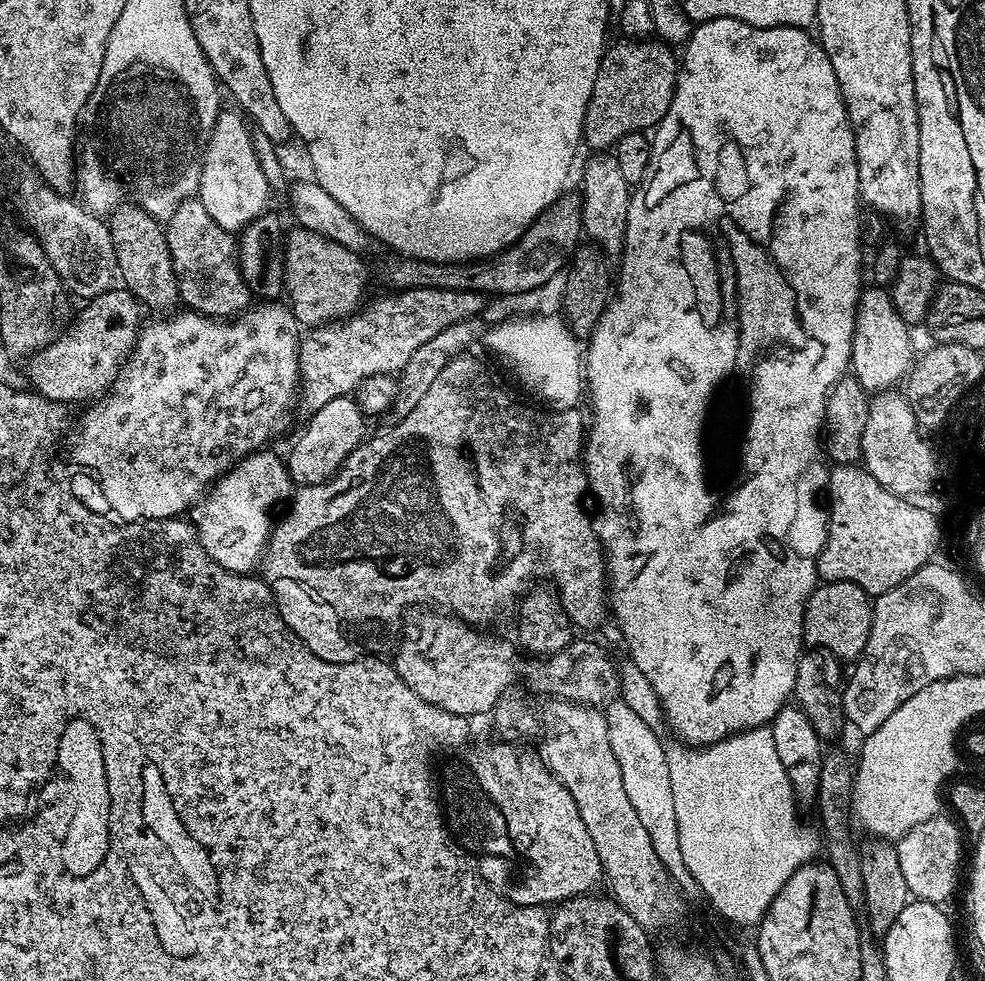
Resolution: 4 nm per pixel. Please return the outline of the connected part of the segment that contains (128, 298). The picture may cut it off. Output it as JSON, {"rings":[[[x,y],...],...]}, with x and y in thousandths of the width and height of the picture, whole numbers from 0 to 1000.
{"rings":[[[118,292],[99,303],[90,305],[77,322],[73,334],[60,339],[57,346],[28,365],[32,371],[35,391],[53,406],[85,406],[106,398],[106,393],[120,379],[122,367],[130,364],[146,328],[146,316],[139,303],[126,292]]]}

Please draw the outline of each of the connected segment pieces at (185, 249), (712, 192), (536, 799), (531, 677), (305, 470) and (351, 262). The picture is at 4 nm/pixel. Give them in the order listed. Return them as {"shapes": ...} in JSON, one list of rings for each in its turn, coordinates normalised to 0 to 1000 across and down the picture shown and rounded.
{"shapes":[[[[203,203],[186,204],[177,214],[177,218],[171,221],[166,239],[172,249],[173,263],[176,265],[177,279],[180,281],[180,294],[186,295],[187,303],[194,307],[197,316],[201,316],[204,322],[214,324],[239,324],[253,313],[254,299],[252,288],[244,278],[241,242],[221,230],[221,226],[217,226],[217,222],[209,218],[209,210],[205,210]]],[[[725,18],[725,19],[724,19],[724,20],[712,20],[712,21],[710,21],[710,23],[708,23],[708,24],[707,24],[707,25],[706,25],[706,28],[704,28],[704,30],[703,30],[703,36],[702,36],[702,37],[699,37],[699,38],[698,38],[698,40],[697,40],[697,42],[696,42],[696,44],[695,44],[695,45],[694,45],[694,46],[693,46],[693,49],[692,49],[692,52],[694,52],[694,57],[693,57],[693,53],[692,53],[692,60],[691,60],[691,61],[690,61],[690,62],[689,62],[689,65],[688,65],[688,72],[687,72],[687,74],[686,74],[686,95],[685,95],[685,96],[684,96],[684,100],[683,100],[683,101],[682,101],[682,103],[681,103],[681,104],[680,104],[680,112],[676,112],[676,116],[675,116],[675,117],[674,117],[674,119],[672,119],[672,121],[671,121],[671,122],[670,122],[670,124],[669,124],[669,126],[667,126],[667,127],[666,127],[666,129],[665,129],[665,131],[664,131],[664,138],[663,138],[663,139],[662,139],[662,140],[661,140],[661,145],[662,145],[662,156],[661,156],[661,157],[660,157],[660,165],[659,165],[659,166],[658,166],[658,172],[657,172],[657,173],[656,173],[656,177],[655,177],[655,178],[654,178],[654,181],[653,181],[653,183],[651,183],[651,185],[650,185],[650,187],[649,187],[649,188],[647,188],[647,189],[645,189],[645,192],[644,192],[644,195],[643,195],[643,196],[642,196],[642,197],[641,197],[641,200],[640,200],[640,203],[639,203],[639,206],[638,206],[638,217],[637,217],[637,218],[636,218],[636,243],[635,243],[635,244],[634,244],[634,256],[632,256],[632,258],[631,258],[631,262],[630,262],[630,263],[629,263],[629,264],[628,264],[628,267],[627,267],[627,268],[629,268],[629,286],[627,286],[627,287],[626,287],[626,290],[625,290],[625,286],[624,286],[624,290],[623,290],[623,301],[622,301],[622,302],[621,302],[621,303],[620,303],[620,305],[618,305],[618,307],[617,307],[617,313],[616,313],[616,314],[614,314],[614,316],[613,316],[613,319],[612,319],[612,320],[611,320],[611,324],[610,324],[610,325],[609,325],[609,327],[608,327],[608,328],[607,328],[607,332],[606,332],[606,333],[605,333],[605,335],[604,335],[604,336],[603,336],[603,337],[602,337],[602,338],[601,338],[601,340],[600,340],[600,344],[599,344],[599,346],[598,346],[598,347],[597,347],[597,348],[596,348],[596,351],[597,351],[597,350],[598,350],[598,351],[597,351],[597,353],[596,353],[596,351],[595,351],[595,400],[596,400],[596,403],[597,403],[597,404],[598,404],[598,405],[599,405],[599,404],[600,404],[600,403],[601,403],[601,424],[600,424],[600,420],[599,420],[599,435],[598,435],[598,436],[597,436],[597,437],[596,437],[596,440],[595,440],[595,448],[594,448],[594,450],[593,450],[593,461],[594,461],[594,469],[595,469],[595,477],[596,477],[596,478],[598,478],[598,479],[599,479],[599,491],[600,491],[600,493],[605,493],[605,506],[604,506],[604,508],[603,508],[603,514],[606,514],[606,516],[607,516],[607,517],[609,517],[609,519],[607,519],[607,520],[606,520],[606,522],[605,522],[605,519],[604,519],[604,522],[603,522],[603,533],[604,533],[604,536],[605,536],[605,545],[606,545],[606,546],[608,546],[608,547],[609,547],[609,556],[610,556],[610,557],[611,557],[611,558],[613,558],[613,573],[614,573],[614,576],[615,576],[615,590],[616,590],[616,592],[617,592],[617,601],[618,601],[618,604],[619,604],[619,628],[620,628],[620,631],[622,631],[622,630],[623,630],[623,631],[625,631],[625,636],[626,636],[626,638],[627,638],[627,639],[629,639],[629,644],[630,644],[630,646],[631,646],[631,647],[634,647],[634,656],[635,656],[635,659],[636,659],[636,660],[638,660],[638,665],[636,665],[636,669],[637,669],[637,672],[639,672],[639,673],[642,673],[642,674],[643,674],[643,675],[644,675],[644,679],[648,679],[648,683],[652,683],[652,687],[654,687],[654,688],[655,688],[655,689],[656,689],[656,695],[658,695],[658,696],[659,696],[659,697],[660,697],[660,699],[662,699],[662,700],[663,700],[663,701],[664,701],[664,707],[665,707],[665,708],[666,708],[666,712],[667,712],[667,714],[669,714],[669,716],[670,716],[670,722],[671,722],[671,724],[672,724],[672,725],[674,725],[674,734],[675,734],[675,735],[676,735],[676,738],[679,738],[679,740],[680,740],[680,741],[682,741],[682,746],[683,746],[683,748],[684,748],[684,749],[686,749],[686,750],[683,750],[683,751],[685,751],[685,753],[686,753],[686,754],[687,754],[687,755],[690,755],[690,756],[693,756],[693,757],[695,757],[695,758],[697,758],[697,759],[699,759],[699,760],[718,760],[718,759],[720,759],[720,758],[724,758],[724,757],[725,757],[725,756],[727,756],[727,755],[729,755],[729,754],[735,754],[735,753],[737,753],[737,751],[739,751],[739,750],[744,750],[744,748],[745,748],[745,747],[747,747],[747,746],[756,746],[756,745],[757,745],[757,744],[761,744],[761,743],[762,743],[762,742],[775,742],[775,741],[777,741],[777,740],[780,740],[780,739],[783,739],[783,736],[784,736],[784,733],[785,733],[785,732],[787,732],[787,730],[789,730],[789,729],[790,729],[790,727],[791,727],[791,726],[792,726],[792,725],[794,725],[794,724],[795,724],[795,722],[797,722],[797,721],[798,721],[798,719],[799,719],[799,718],[800,718],[800,717],[801,717],[801,714],[802,714],[802,710],[803,710],[803,709],[804,709],[804,708],[805,708],[805,706],[806,706],[806,695],[807,695],[807,694],[808,694],[808,677],[809,677],[809,675],[810,675],[810,674],[811,674],[811,673],[812,673],[812,666],[813,666],[813,664],[814,664],[814,662],[815,662],[815,661],[816,661],[816,660],[817,660],[817,654],[816,654],[816,623],[817,623],[817,622],[818,622],[818,618],[819,618],[819,617],[820,617],[820,611],[822,611],[822,610],[823,610],[823,609],[824,609],[824,602],[825,602],[825,601],[826,601],[826,600],[827,600],[827,599],[829,599],[829,598],[830,598],[830,588],[829,588],[829,581],[828,581],[828,575],[829,575],[829,567],[830,567],[830,566],[831,566],[831,564],[832,564],[832,563],[834,563],[834,561],[835,561],[835,560],[836,560],[836,555],[837,555],[837,554],[838,554],[838,552],[839,552],[839,550],[840,550],[840,542],[841,542],[841,530],[842,530],[842,519],[841,519],[841,518],[839,518],[839,519],[838,519],[838,520],[836,520],[836,522],[832,522],[832,518],[828,518],[828,502],[818,502],[818,493],[820,493],[820,479],[835,479],[835,474],[836,474],[836,473],[838,473],[838,472],[839,472],[839,461],[838,461],[838,458],[837,458],[837,457],[836,457],[836,456],[835,456],[835,437],[836,437],[836,435],[837,435],[837,433],[838,433],[838,431],[837,431],[837,423],[838,423],[838,422],[839,422],[839,414],[840,414],[840,413],[841,413],[841,405],[842,405],[842,404],[844,404],[844,403],[845,403],[845,401],[846,401],[846,399],[847,399],[847,397],[848,397],[848,394],[849,394],[849,392],[850,392],[850,391],[852,391],[852,389],[853,389],[853,386],[854,386],[854,385],[856,385],[856,383],[858,383],[858,381],[859,381],[859,380],[860,380],[860,379],[861,379],[861,378],[862,378],[862,375],[863,375],[863,372],[864,372],[864,369],[865,369],[865,341],[866,341],[866,340],[867,340],[867,324],[868,324],[868,323],[869,323],[869,313],[870,313],[870,312],[871,312],[871,308],[872,308],[872,307],[873,307],[873,299],[874,299],[874,297],[875,297],[875,288],[874,288],[874,290],[873,290],[873,249],[874,249],[874,250],[875,250],[875,215],[874,215],[874,216],[873,216],[873,212],[874,212],[874,213],[875,213],[875,205],[874,205],[874,203],[873,203],[873,187],[872,187],[872,186],[871,186],[871,165],[870,165],[870,164],[869,164],[869,150],[868,150],[868,149],[867,149],[867,133],[866,133],[866,131],[865,131],[865,125],[864,125],[864,124],[863,124],[863,120],[862,120],[862,119],[861,119],[861,109],[860,109],[860,108],[858,108],[858,107],[857,107],[857,102],[856,102],[856,100],[854,100],[854,99],[853,99],[853,89],[852,89],[852,88],[851,88],[851,80],[850,80],[850,78],[849,78],[849,76],[848,76],[848,75],[847,75],[847,67],[843,67],[843,59],[842,59],[842,58],[841,58],[841,56],[840,56],[840,55],[839,55],[839,51],[838,51],[838,50],[837,50],[837,48],[836,48],[836,47],[834,47],[834,45],[832,45],[832,43],[831,43],[831,40],[829,40],[829,38],[828,38],[828,37],[827,37],[827,36],[825,36],[825,34],[824,34],[824,33],[823,33],[823,32],[820,32],[820,31],[817,31],[817,30],[815,30],[815,29],[766,29],[766,28],[765,28],[765,27],[761,27],[761,25],[760,25],[760,24],[758,24],[758,23],[757,23],[757,22],[749,22],[749,18]]],[[[524,756],[512,757],[516,758],[493,759],[478,777],[477,786],[487,787],[491,803],[504,811],[504,820],[516,832],[520,856],[528,860],[532,873],[544,877],[544,889],[548,889],[548,893],[536,893],[536,901],[516,916],[530,924],[563,924],[571,917],[598,912],[604,906],[601,904],[614,896],[613,884],[583,813],[543,766],[535,767]]],[[[582,651],[577,660],[566,667],[555,671],[544,671],[536,681],[536,697],[544,705],[557,705],[555,708],[568,714],[578,714],[581,718],[594,720],[613,720],[618,715],[626,713],[629,703],[629,692],[625,686],[626,678],[601,652]]],[[[357,404],[339,406],[339,410],[331,410],[327,418],[316,421],[314,428],[317,429],[310,434],[309,441],[302,446],[296,462],[290,465],[292,482],[305,495],[330,493],[349,476],[357,460],[364,457],[372,448],[372,439],[370,440],[372,425]]],[[[304,230],[297,233],[291,238],[288,247],[288,292],[291,309],[301,321],[301,327],[307,332],[328,332],[356,322],[371,309],[370,297],[374,294],[374,273],[365,266],[369,265],[366,258],[356,257],[351,251],[313,233]]]]}

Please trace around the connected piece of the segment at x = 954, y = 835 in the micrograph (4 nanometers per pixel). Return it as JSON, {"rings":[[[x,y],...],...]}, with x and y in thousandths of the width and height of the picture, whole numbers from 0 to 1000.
{"rings":[[[944,834],[928,846],[924,846],[909,857],[912,880],[920,895],[923,910],[931,917],[957,923],[971,909],[971,896],[975,893],[975,850],[977,844],[970,835]]]}

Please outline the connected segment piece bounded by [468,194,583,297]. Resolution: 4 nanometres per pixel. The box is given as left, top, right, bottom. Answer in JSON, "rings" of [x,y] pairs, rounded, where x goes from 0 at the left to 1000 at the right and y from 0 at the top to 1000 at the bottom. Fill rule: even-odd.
{"rings":[[[570,199],[556,213],[548,217],[543,227],[535,233],[527,245],[510,257],[501,266],[502,271],[493,271],[475,277],[475,296],[488,300],[508,300],[513,303],[540,297],[555,288],[562,280],[570,278],[592,240],[590,226],[590,203],[585,199]]]}

